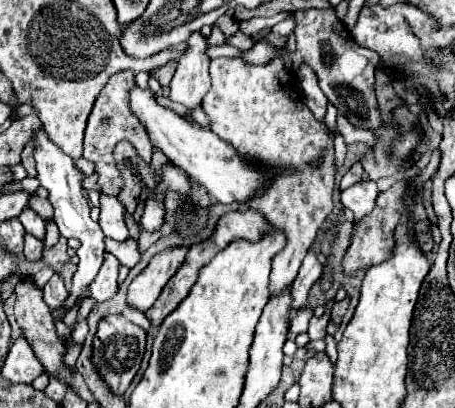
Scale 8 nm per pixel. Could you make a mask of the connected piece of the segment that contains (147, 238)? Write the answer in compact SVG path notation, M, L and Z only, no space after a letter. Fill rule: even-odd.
M141 229L140 231L141 232L138 240L138 249L140 253L143 253L159 240L160 233L158 231L154 233L147 233L144 232L145 230L143 229Z

